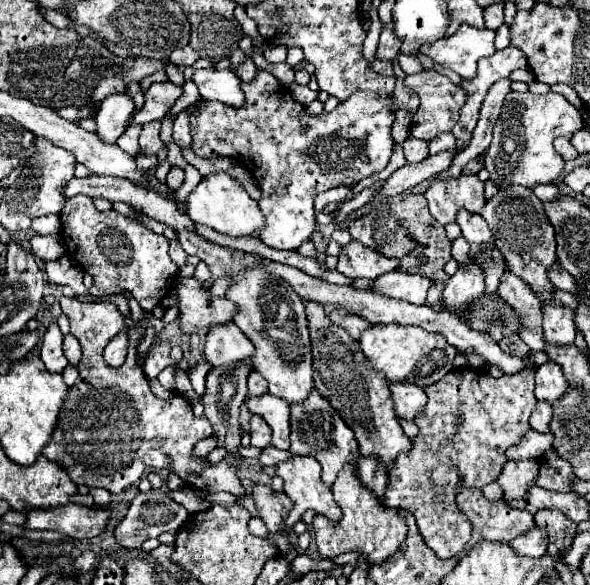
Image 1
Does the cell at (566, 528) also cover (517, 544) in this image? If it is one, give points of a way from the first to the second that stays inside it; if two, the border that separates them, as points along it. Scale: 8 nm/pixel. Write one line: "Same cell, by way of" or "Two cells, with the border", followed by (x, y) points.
Two cells, with the border (536, 526), (547, 531), (547, 537), (549, 537), (549, 545), (547, 552)

